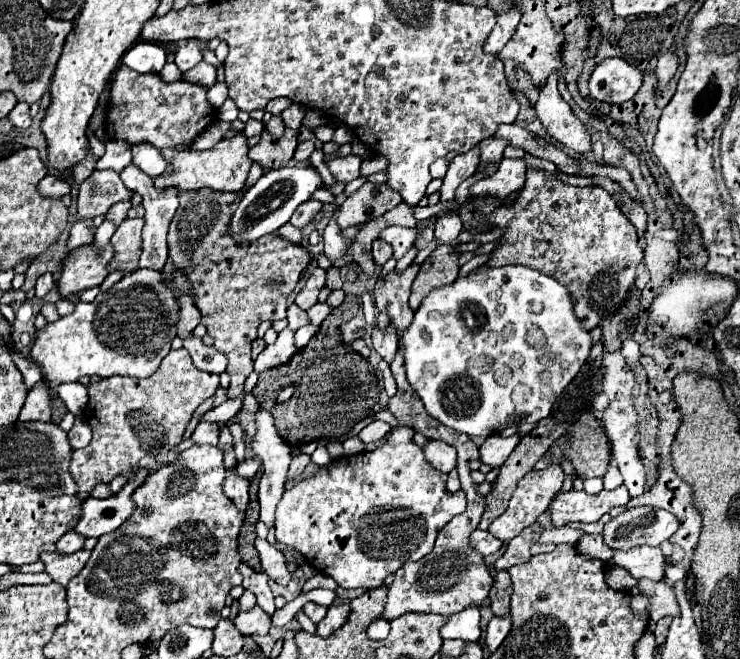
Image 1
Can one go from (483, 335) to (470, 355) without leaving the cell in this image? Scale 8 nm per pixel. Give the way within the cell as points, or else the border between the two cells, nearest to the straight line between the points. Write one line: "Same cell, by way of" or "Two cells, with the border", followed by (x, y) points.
Same cell, by way of (478, 341), (477, 351)

